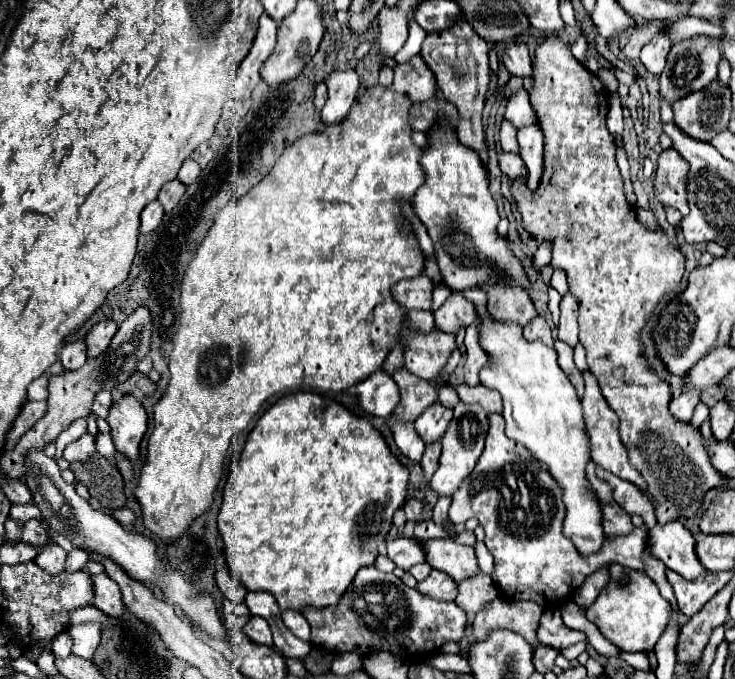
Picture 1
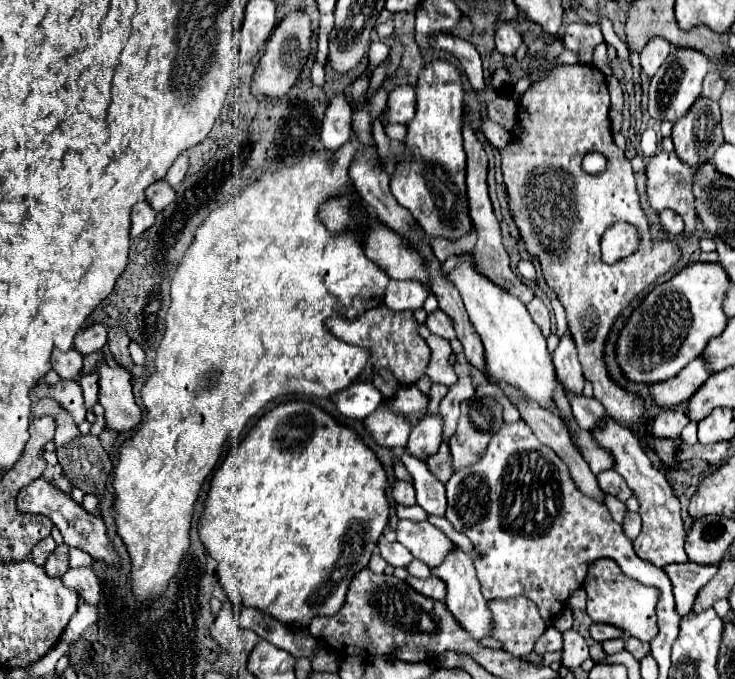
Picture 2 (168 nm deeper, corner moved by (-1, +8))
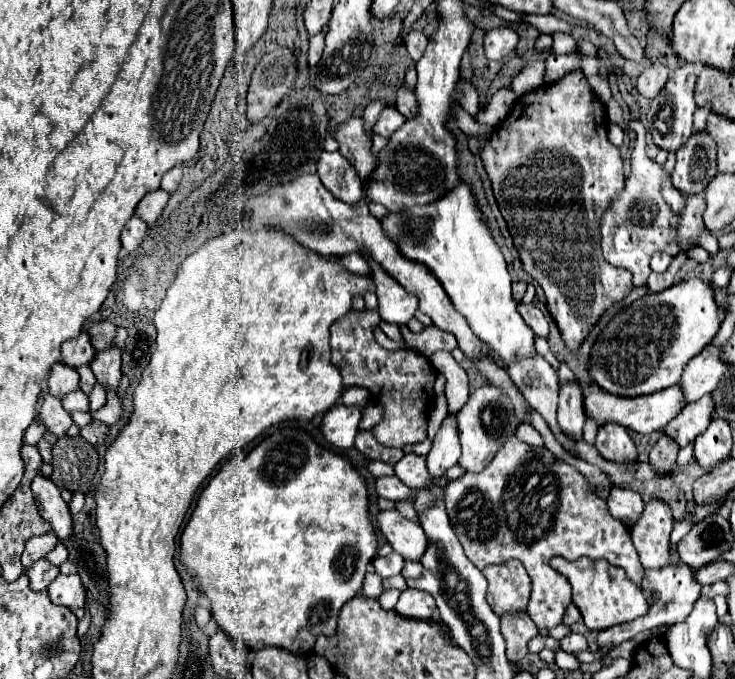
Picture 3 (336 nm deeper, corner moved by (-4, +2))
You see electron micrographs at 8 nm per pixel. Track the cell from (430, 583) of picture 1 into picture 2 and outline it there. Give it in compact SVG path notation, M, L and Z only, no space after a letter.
M408 576L406 578L406 584L410 586L410 588L414 588L418 594L422 594L422 596L426 596L426 598L432 598L432 600L444 600L444 584L442 584L442 580L436 580L434 576L430 576L430 578L412 578L412 576Z

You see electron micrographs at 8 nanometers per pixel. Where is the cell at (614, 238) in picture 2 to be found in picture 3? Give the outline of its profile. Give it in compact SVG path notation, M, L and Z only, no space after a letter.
M639 120L629 122L629 128L634 129L637 138L633 154L631 154L631 176L627 178L625 190L619 198L615 198L601 220L601 248L603 256L609 264L617 268L627 268L633 272L633 284L641 286L647 282L651 272L649 260L655 250L669 252L677 256L679 252L687 252L697 246L697 238L703 226L703 194L683 194L685 208L683 212L675 212L661 194L661 184L669 174L663 164L647 158L645 154L646 129Z

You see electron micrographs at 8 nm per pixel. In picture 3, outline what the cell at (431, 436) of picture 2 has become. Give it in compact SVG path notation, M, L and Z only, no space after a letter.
M405 454L399 464L395 464L395 474L401 482L405 482L411 488L419 486L445 487L449 481L446 478L431 478L431 472L427 470L427 458L419 454Z

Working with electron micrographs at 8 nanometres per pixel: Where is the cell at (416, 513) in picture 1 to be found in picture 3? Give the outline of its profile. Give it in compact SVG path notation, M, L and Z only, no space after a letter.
M385 476L385 478L377 480L377 492L381 498L407 500L413 490L409 486L403 486L403 482L399 482L397 476Z

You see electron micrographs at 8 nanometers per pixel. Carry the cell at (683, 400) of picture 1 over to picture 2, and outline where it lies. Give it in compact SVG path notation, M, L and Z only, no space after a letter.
M662 410L654 424L652 424L652 436L656 438L670 438L676 440L680 438L682 428L688 424L690 420L684 416L684 410Z

